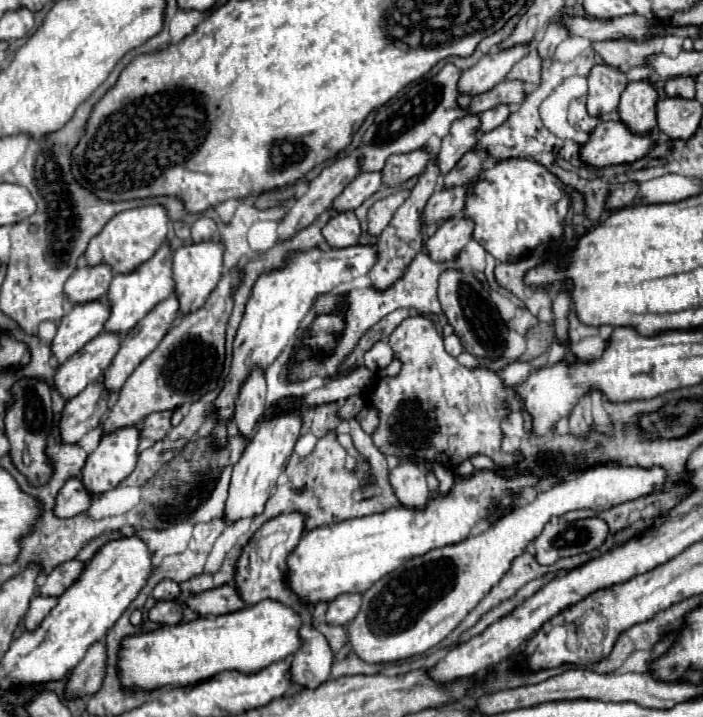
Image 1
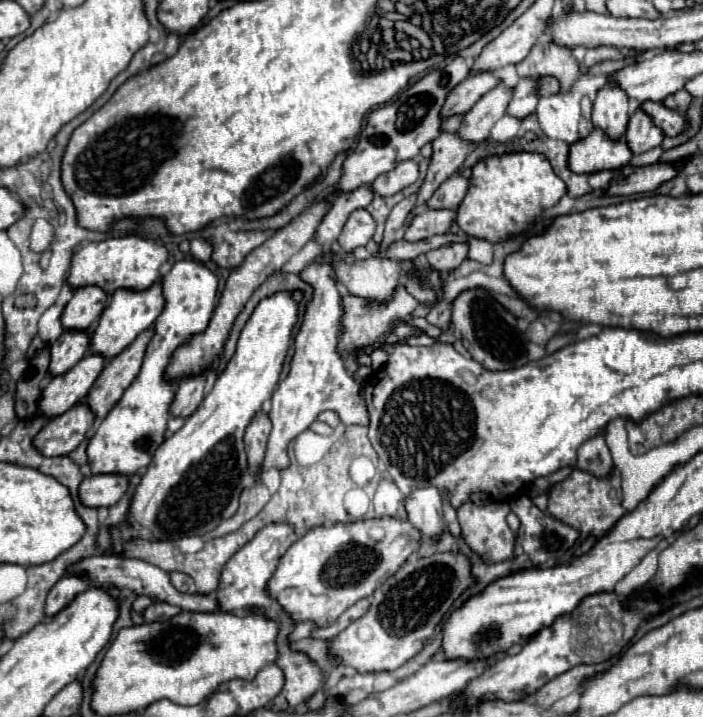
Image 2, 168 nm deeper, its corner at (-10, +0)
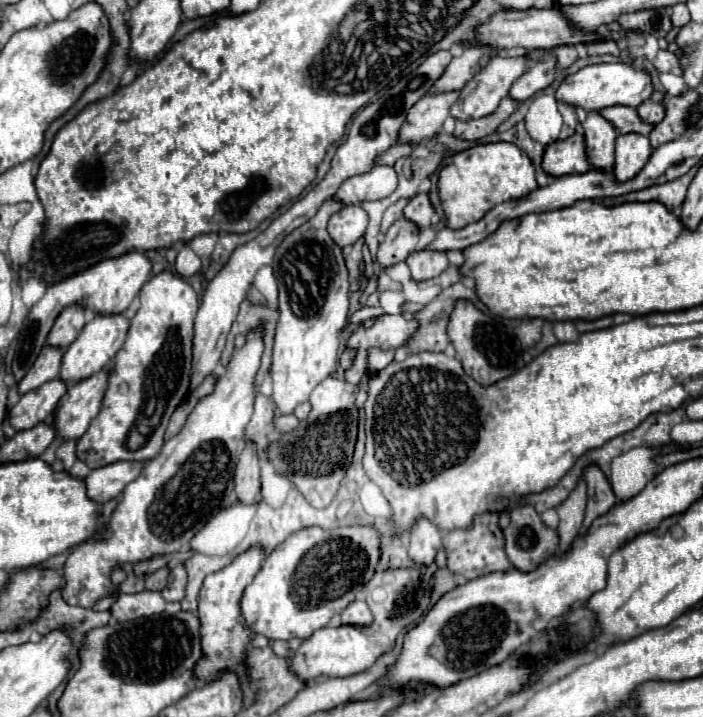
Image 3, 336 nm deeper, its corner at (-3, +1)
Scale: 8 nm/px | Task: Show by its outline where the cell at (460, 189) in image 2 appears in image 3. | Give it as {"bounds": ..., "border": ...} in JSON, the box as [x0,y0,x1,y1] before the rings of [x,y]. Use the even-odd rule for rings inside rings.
{"bounds":[404,193,434,231],"border":[[[420,193],[420,195],[412,197],[408,201],[408,205],[404,207],[404,217],[408,221],[412,221],[420,231],[430,227],[432,215],[434,215],[434,207],[432,207],[432,203],[428,199],[428,193]]]}

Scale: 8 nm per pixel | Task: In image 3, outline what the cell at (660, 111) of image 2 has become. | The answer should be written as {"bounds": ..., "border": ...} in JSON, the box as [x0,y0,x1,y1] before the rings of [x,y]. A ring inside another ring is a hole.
{"bounds":[598,105,652,135],"border":[[[614,105],[614,107],[600,109],[598,113],[606,121],[610,121],[620,135],[626,135],[626,133],[642,133],[642,135],[648,135],[648,131],[652,131],[652,127],[648,127],[646,123],[640,123],[640,117],[636,115],[636,111],[632,107]]]}

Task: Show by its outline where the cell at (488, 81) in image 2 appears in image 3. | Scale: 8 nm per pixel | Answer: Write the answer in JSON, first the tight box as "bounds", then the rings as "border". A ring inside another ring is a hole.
{"bounds":[398,91,458,145],"border":[[[456,91],[450,93],[434,93],[424,95],[418,103],[414,103],[406,115],[406,123],[398,131],[398,143],[418,145],[442,129],[442,123],[450,115],[452,103],[458,99]]]}

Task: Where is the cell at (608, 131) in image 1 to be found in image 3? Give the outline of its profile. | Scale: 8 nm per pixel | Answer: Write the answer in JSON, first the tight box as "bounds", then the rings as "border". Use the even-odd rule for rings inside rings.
{"bounds":[542,133,590,177],"border":[[[574,133],[564,141],[554,141],[546,145],[544,155],[542,155],[542,169],[552,177],[590,171],[584,135]]]}

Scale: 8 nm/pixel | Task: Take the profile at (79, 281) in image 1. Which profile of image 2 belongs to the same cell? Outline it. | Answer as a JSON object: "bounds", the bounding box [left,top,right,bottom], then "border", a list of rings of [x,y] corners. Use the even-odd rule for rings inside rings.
{"bounds":[61,286,109,328],"border":[[[99,286],[77,288],[63,310],[61,322],[65,328],[91,328],[107,306],[109,294]]]}

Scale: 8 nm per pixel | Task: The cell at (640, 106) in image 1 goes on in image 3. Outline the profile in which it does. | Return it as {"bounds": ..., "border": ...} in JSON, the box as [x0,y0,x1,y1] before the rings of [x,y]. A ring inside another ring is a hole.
{"bounds":[614,133,652,183],"border":[[[636,133],[620,135],[616,139],[614,179],[618,183],[634,179],[650,159],[650,153],[652,153],[652,147],[646,135],[636,135]]]}

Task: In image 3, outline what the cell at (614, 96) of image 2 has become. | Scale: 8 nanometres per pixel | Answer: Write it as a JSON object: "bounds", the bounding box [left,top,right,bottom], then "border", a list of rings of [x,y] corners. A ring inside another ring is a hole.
{"bounds":[582,111,618,173],"border":[[[596,111],[582,123],[582,127],[590,165],[598,171],[610,173],[614,167],[614,141],[618,137],[616,129]]]}

